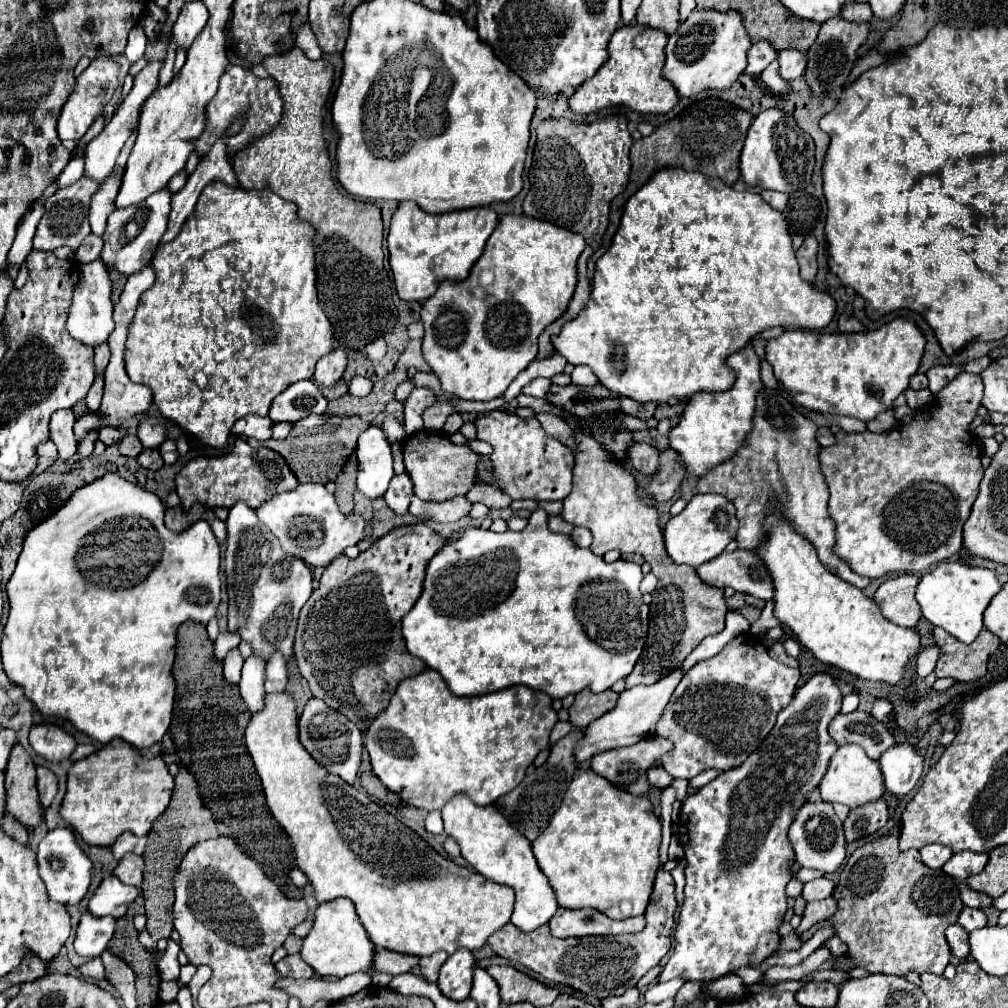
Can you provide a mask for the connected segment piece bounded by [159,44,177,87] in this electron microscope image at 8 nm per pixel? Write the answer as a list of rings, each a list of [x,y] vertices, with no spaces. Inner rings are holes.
[[[171,44],[168,48],[165,64],[159,74],[159,87],[167,85],[173,79],[173,66],[176,58],[176,45]]]

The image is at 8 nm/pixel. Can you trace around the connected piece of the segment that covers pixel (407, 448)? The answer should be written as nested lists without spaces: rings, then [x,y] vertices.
[[[421,429],[409,435],[403,443],[405,469],[413,479],[413,493],[425,501],[447,501],[457,495],[465,495],[477,481],[477,465],[481,457],[467,445],[457,445],[443,431]]]

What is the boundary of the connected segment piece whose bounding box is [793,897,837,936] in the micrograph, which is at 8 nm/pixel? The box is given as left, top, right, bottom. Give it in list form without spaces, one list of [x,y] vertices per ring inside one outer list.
[[[833,897],[829,899],[823,899],[823,901],[813,901],[813,903],[807,903],[805,907],[805,915],[803,915],[803,921],[801,925],[794,929],[793,934],[800,936],[805,933],[809,927],[813,927],[817,921],[821,919],[829,919],[831,913],[837,909],[837,901]]]

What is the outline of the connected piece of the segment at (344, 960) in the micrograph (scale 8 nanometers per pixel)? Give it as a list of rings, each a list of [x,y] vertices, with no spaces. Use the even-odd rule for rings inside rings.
[[[335,899],[335,901],[319,905],[319,909],[315,913],[315,925],[303,941],[301,957],[321,977],[339,977],[341,979],[345,975],[363,971],[363,973],[369,973],[373,983],[381,985],[381,987],[387,987],[389,981],[393,979],[393,975],[389,975],[389,973],[373,971],[375,945],[373,945],[373,941],[369,941],[369,935],[365,933],[361,919],[357,917],[355,905],[349,899]]]

